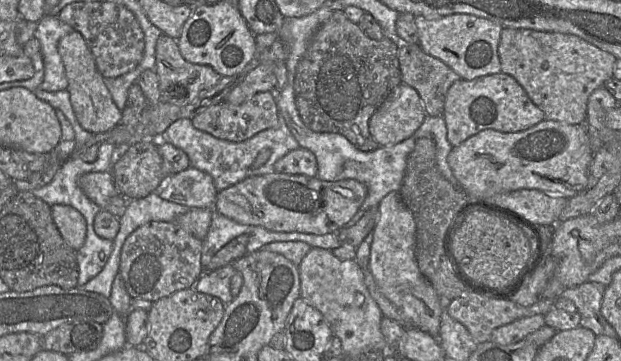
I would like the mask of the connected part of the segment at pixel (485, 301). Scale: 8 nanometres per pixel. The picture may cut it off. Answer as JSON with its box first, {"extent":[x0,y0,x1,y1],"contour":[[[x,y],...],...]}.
{"extent":[447,290,557,344],"contour":[[[466,290],[462,295],[450,301],[447,312],[453,319],[462,323],[470,332],[473,339],[480,344],[489,341],[493,330],[500,326],[526,316],[536,314],[545,315],[554,307],[556,299],[557,298],[541,299],[533,305],[522,306],[513,302],[511,299],[487,297]]]}

